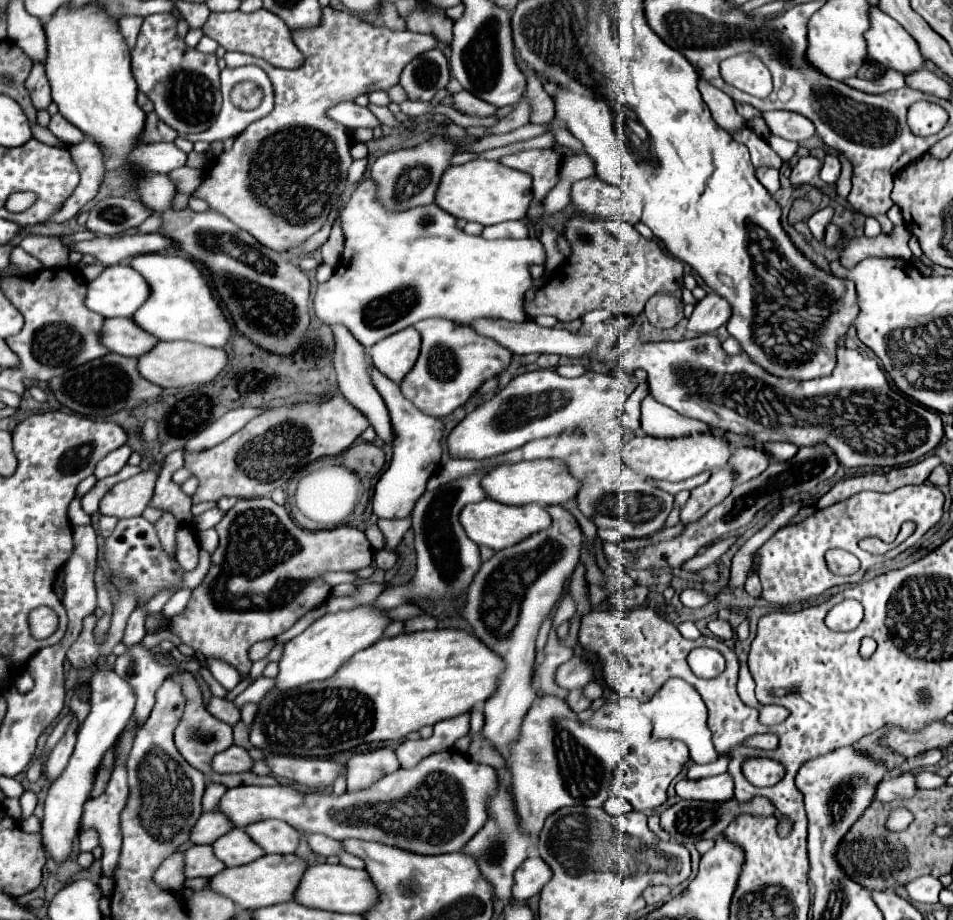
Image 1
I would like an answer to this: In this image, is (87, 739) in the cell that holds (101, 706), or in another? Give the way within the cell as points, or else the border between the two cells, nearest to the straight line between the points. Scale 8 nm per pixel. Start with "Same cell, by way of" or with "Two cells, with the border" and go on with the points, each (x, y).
Same cell, by way of (98, 723)

